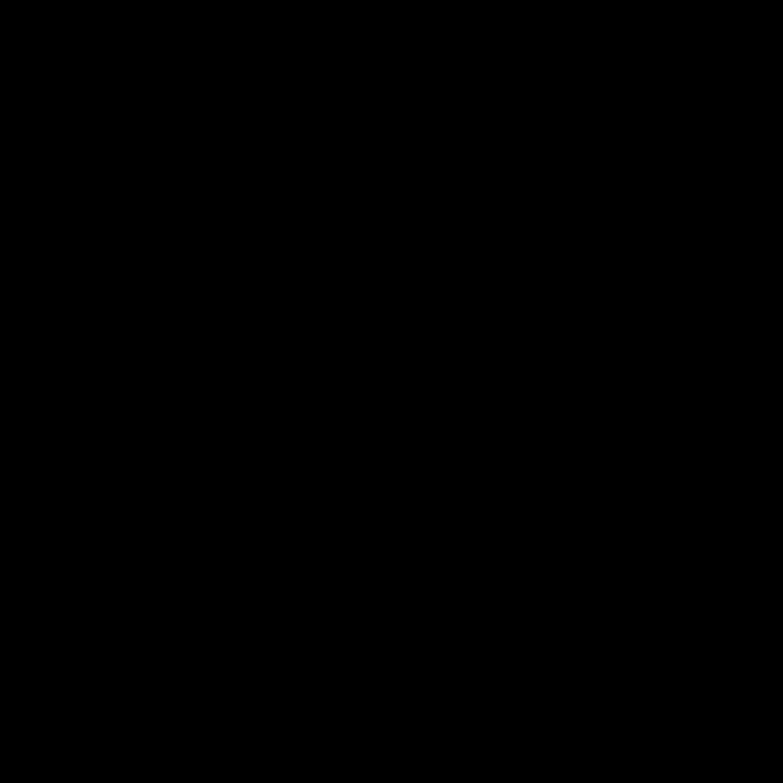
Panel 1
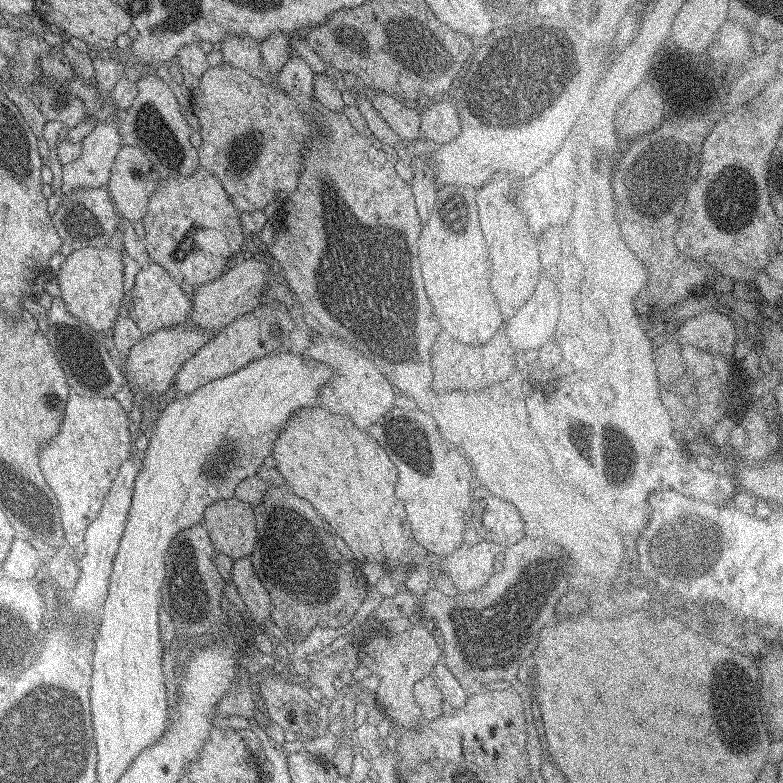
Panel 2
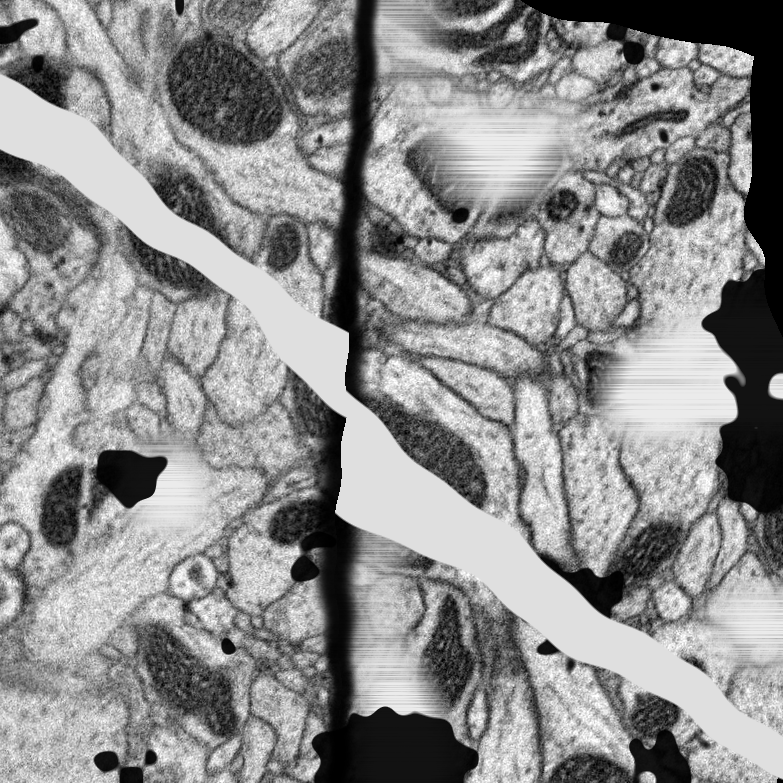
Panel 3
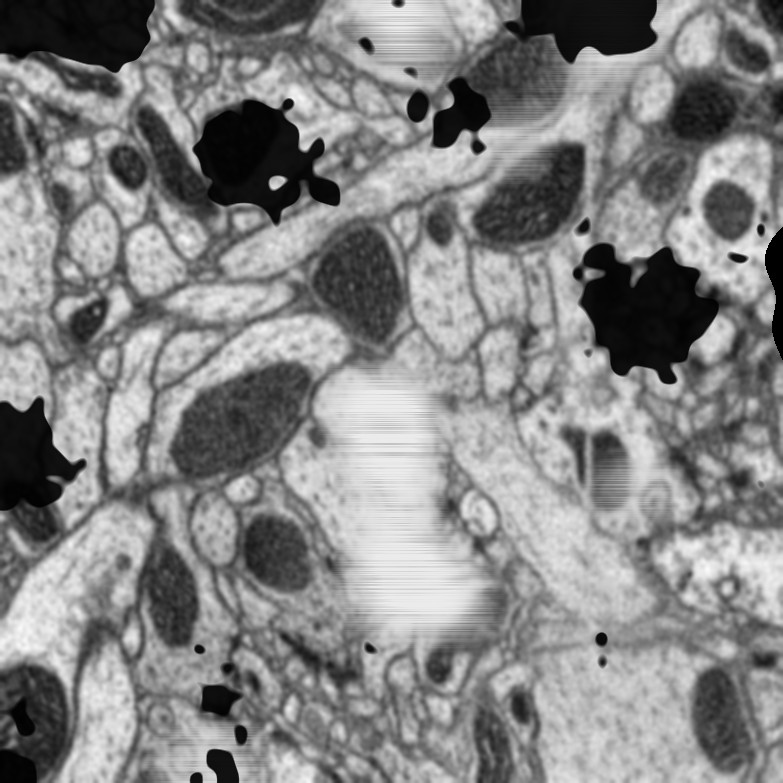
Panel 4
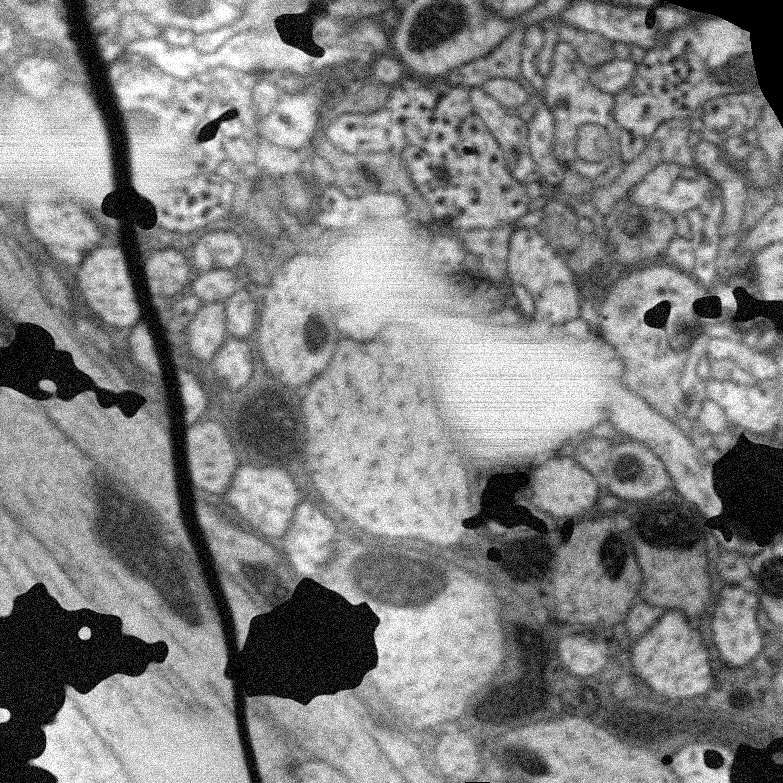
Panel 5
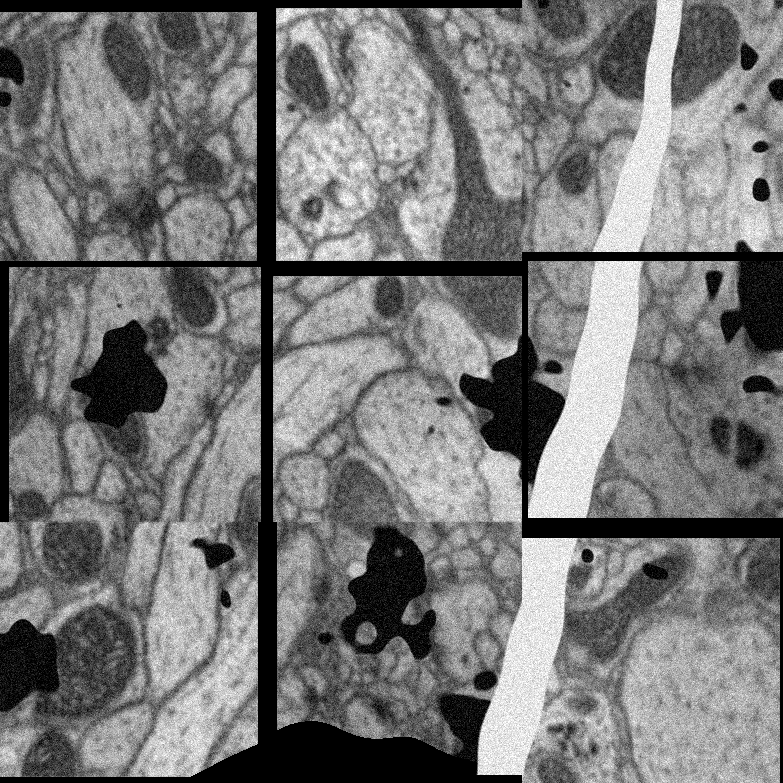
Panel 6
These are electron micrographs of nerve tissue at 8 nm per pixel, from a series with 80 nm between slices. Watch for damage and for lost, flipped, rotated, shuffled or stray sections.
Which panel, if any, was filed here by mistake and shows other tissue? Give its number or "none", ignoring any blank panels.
5

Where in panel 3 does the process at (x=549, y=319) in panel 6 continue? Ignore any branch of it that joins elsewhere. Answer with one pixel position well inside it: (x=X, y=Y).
(x=266, y=445)

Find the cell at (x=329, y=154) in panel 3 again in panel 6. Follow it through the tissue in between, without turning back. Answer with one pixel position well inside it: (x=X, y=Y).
(x=577, y=87)

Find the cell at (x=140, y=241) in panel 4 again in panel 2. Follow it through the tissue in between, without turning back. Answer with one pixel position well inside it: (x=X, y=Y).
(x=158, y=303)

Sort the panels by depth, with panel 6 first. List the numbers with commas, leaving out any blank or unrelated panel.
6, 2, 3, 4

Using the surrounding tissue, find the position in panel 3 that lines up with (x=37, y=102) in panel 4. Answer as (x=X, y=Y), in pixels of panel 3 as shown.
(x=660, y=160)

